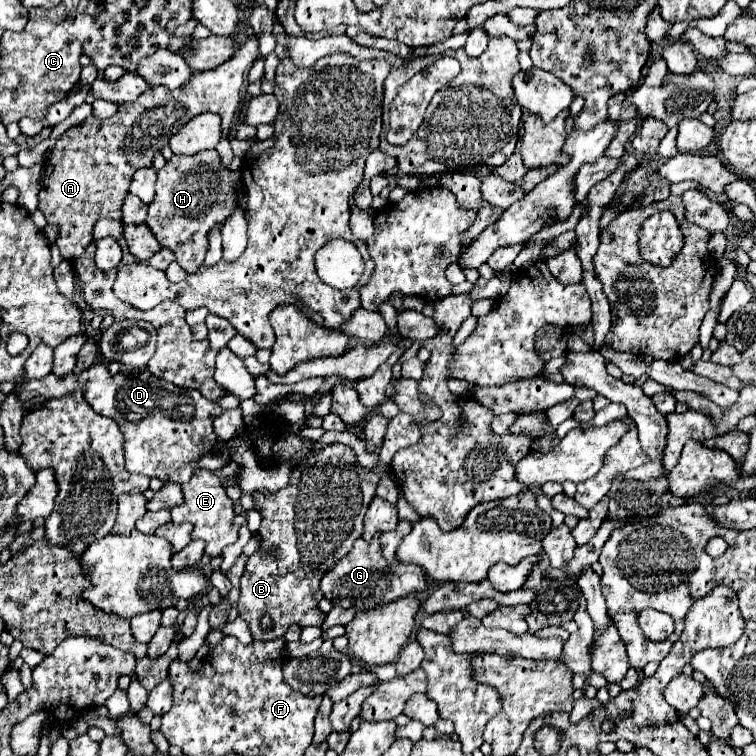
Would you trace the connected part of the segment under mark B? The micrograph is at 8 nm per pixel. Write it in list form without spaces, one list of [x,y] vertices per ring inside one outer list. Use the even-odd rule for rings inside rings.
[[[328,444],[314,456],[300,462],[292,480],[276,494],[254,492],[256,510],[262,514],[258,534],[264,538],[262,548],[278,546],[276,556],[256,552],[248,558],[240,578],[238,614],[250,626],[252,638],[282,636],[288,626],[322,626],[324,612],[318,610],[322,592],[318,588],[322,576],[352,550],[354,540],[362,534],[362,518],[374,496],[378,476],[362,468],[346,444]],[[270,616],[272,628],[262,630],[260,620]]]

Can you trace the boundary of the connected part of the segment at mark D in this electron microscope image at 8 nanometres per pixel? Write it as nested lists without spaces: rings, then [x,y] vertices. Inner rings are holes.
[[[94,364],[80,374],[70,372],[66,376],[56,376],[50,372],[40,380],[30,380],[22,390],[16,390],[16,394],[24,402],[34,396],[44,396],[50,400],[72,394],[78,388],[82,388],[86,402],[92,404],[98,414],[114,418],[120,424],[120,430],[126,436],[124,456],[128,472],[140,472],[168,482],[172,472],[212,452],[212,442],[218,440],[212,430],[212,416],[222,412],[222,408],[210,400],[204,400],[204,396],[196,390],[180,388],[172,382],[150,376],[148,370],[134,374],[118,372],[112,376],[106,364]]]

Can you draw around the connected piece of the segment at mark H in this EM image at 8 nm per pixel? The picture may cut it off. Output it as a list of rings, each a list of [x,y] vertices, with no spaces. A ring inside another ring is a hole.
[[[216,150],[212,152],[200,152],[194,156],[172,156],[170,162],[162,170],[158,170],[158,182],[156,182],[156,196],[154,202],[148,206],[148,218],[146,224],[154,232],[156,240],[170,248],[176,254],[176,262],[188,272],[196,272],[202,262],[204,254],[208,250],[208,232],[214,224],[222,224],[236,208],[236,190],[232,188],[232,180],[238,180],[240,176],[228,168],[220,166],[220,156]]]

